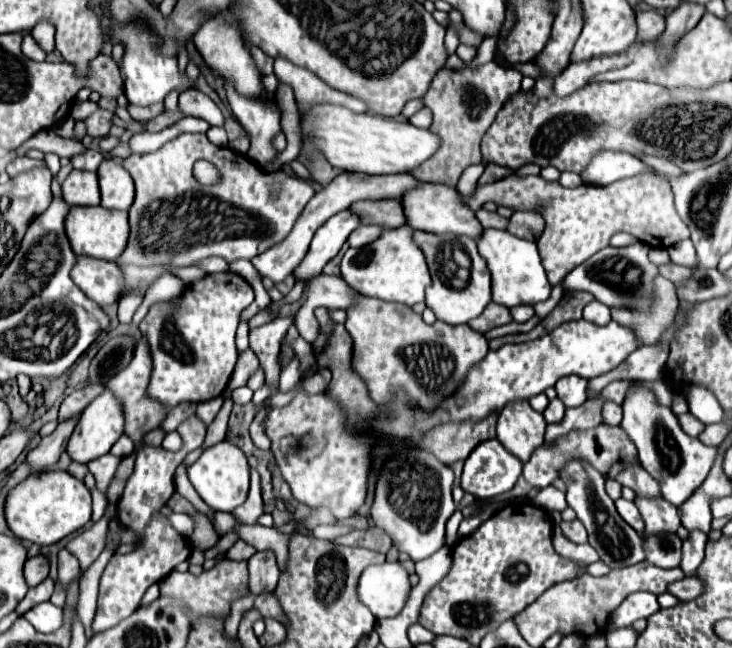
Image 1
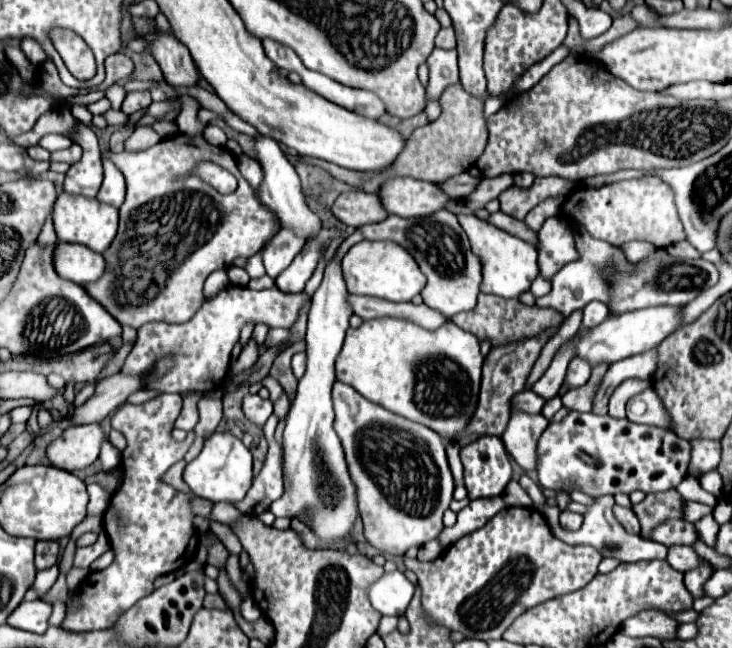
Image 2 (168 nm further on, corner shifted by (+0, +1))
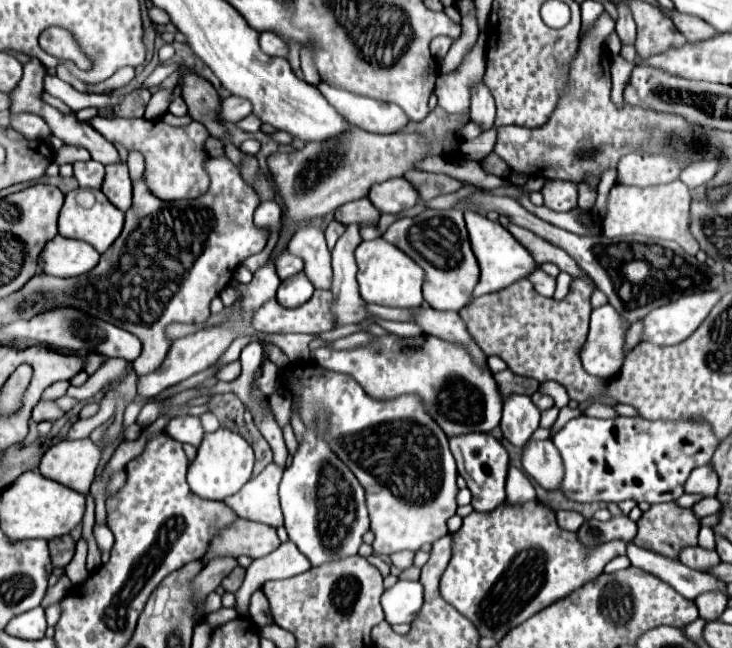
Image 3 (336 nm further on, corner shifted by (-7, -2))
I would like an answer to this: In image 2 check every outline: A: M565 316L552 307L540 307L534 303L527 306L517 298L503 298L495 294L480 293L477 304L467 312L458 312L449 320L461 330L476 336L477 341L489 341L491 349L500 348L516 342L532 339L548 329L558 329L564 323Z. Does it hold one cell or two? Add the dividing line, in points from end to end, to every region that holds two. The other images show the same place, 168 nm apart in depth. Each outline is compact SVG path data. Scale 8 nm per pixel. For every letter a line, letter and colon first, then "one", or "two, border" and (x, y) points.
A: one

